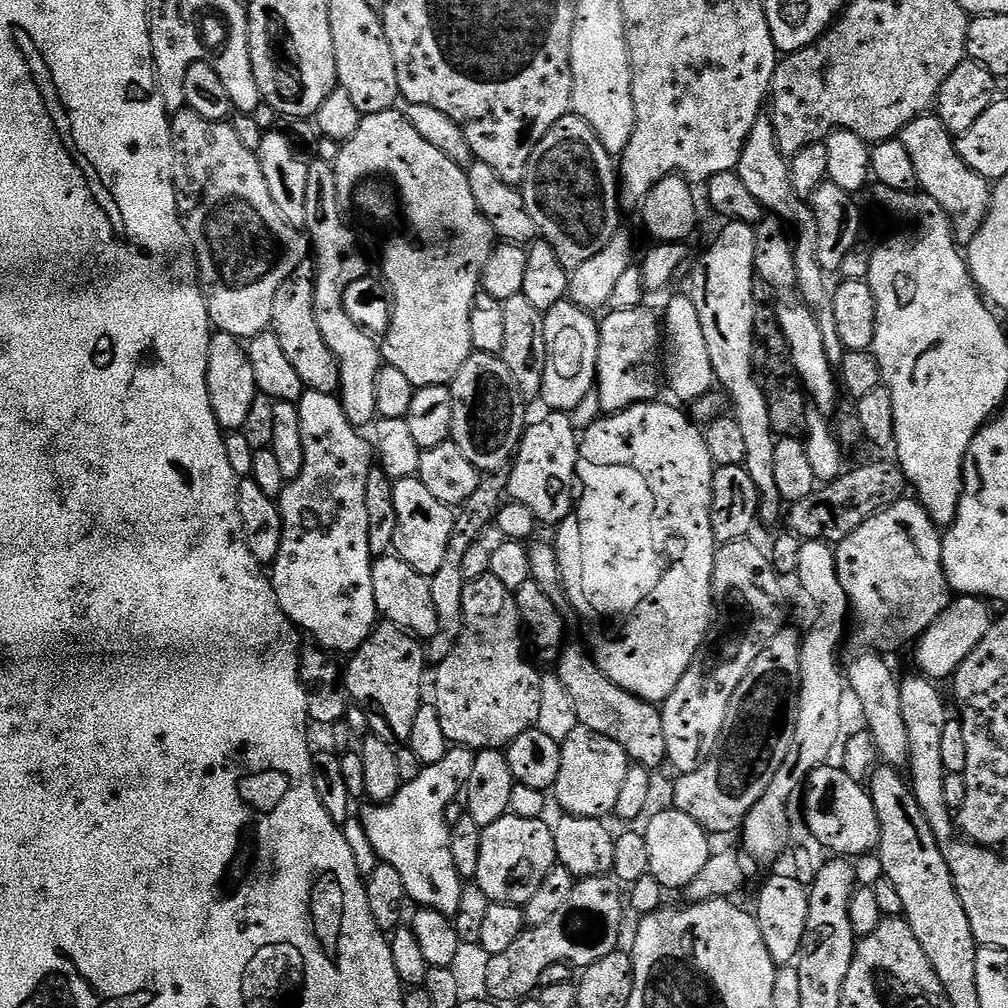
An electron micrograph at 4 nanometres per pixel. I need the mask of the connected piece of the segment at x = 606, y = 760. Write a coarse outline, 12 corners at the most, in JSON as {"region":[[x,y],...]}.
{"region":[[578,727],[560,745],[554,795],[569,816],[615,810],[630,767],[610,738]]}

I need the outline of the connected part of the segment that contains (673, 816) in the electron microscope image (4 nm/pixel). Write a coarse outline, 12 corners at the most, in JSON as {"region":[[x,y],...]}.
{"region":[[674,806],[644,832],[650,875],[683,890],[712,857],[710,834]]}

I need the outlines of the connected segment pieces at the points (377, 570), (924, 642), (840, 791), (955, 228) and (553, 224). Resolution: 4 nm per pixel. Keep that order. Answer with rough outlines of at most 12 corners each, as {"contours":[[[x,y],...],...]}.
{"contours":[[[375,557],[377,613],[421,642],[438,634],[429,577]],[[956,596],[915,641],[928,679],[955,676],[986,638],[994,612]],[[843,767],[814,770],[808,832],[840,858],[875,853],[871,791]],[[935,114],[898,138],[919,191],[967,246],[988,217],[993,185],[962,162]],[[582,117],[554,122],[524,201],[566,269],[621,231],[614,158]]]}

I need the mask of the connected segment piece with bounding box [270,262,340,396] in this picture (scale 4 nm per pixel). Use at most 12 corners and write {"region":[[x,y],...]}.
{"region":[[305,262],[274,294],[271,332],[305,389],[336,396],[340,367]]}

